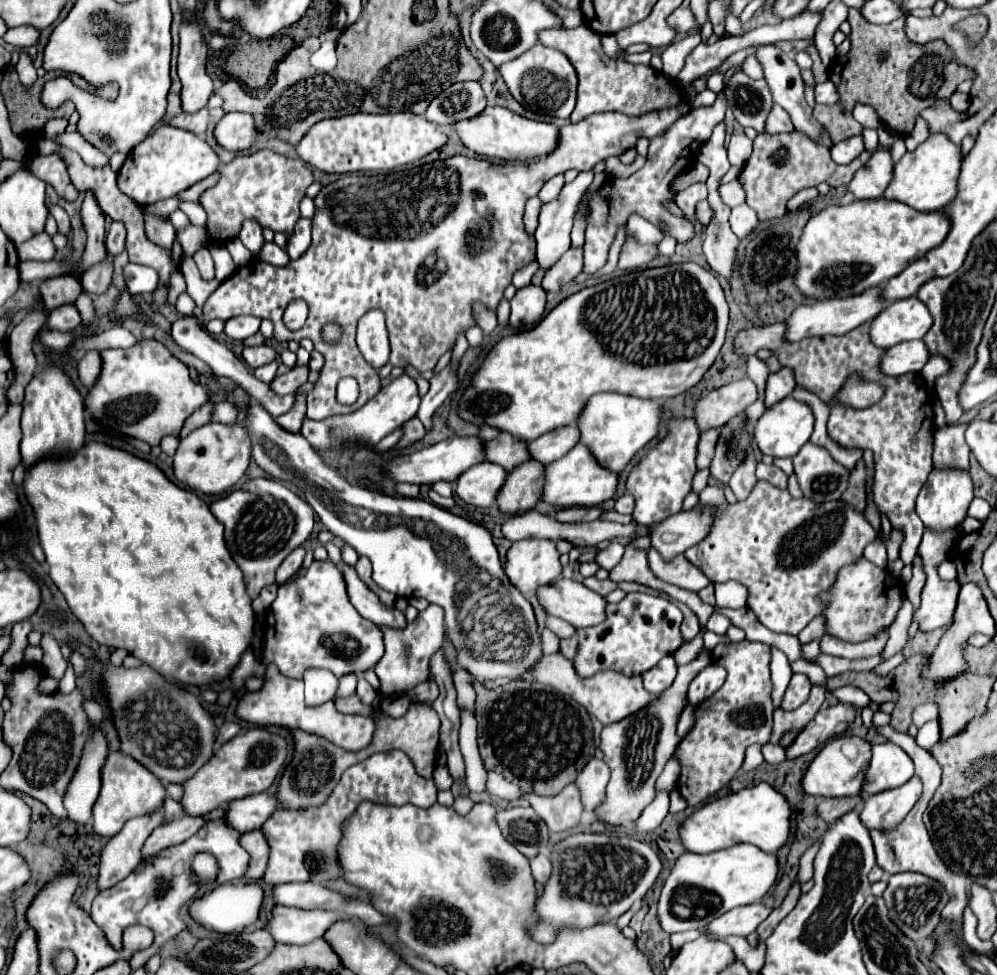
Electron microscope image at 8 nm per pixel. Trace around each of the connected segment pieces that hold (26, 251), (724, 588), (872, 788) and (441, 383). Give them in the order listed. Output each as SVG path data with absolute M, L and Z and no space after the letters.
M48 233L34 235L34 239L28 239L18 247L18 257L22 261L34 259L34 261L52 261L56 255L56 247L52 243L52 237Z
M726 581L716 583L716 605L718 607L730 607L730 609L742 609L748 607L748 589L738 581Z
M890 741L874 745L862 797L898 787L906 783L912 775L914 775L914 763L908 759L904 749L900 749Z
M446 367L440 375L430 379L430 391L422 397L420 409L418 409L418 419L426 427L426 431L432 431L432 415L434 411L444 403L444 399L454 393L458 387L456 381L456 367Z

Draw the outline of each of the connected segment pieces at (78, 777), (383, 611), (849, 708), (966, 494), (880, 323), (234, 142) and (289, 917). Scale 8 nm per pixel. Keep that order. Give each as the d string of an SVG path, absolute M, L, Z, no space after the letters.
M94 733L94 739L86 743L86 755L74 773L70 783L70 791L66 791L64 807L68 811L68 819L74 823L88 823L92 819L92 805L98 799L100 791L100 769L106 759L106 739L104 735Z
M338 563L342 575L344 575L344 581L346 581L346 587L348 587L348 595L350 595L350 601L352 605L356 607L356 611L364 617L364 619L370 619L372 623L376 625L388 625L388 627L396 627L396 629L402 629L406 625L406 619L404 619L404 613L398 611L396 607L386 607L368 587L366 583L362 583L362 579L356 575L356 569L346 565L346 563Z
M836 703L832 707L820 709L818 715L796 737L796 741L786 749L788 759L810 753L812 749L824 745L832 737L842 735L856 721L856 715L858 713L854 703Z
M934 469L930 473L930 479L926 481L926 487L922 487L922 495L918 495L916 513L922 519L926 529L942 533L942 531L950 531L950 529L956 529L958 525L962 525L972 499L974 499L974 495L972 495L972 479L970 479L968 473Z
M918 297L890 303L870 327L870 337L878 347L892 347L902 341L922 339L934 319Z
M226 113L214 127L216 141L228 151L244 151L256 143L260 131L248 113Z
M276 905L266 929L272 931L278 943L308 945L314 939L324 937L324 933L340 919L342 915L334 911L306 911L298 907Z

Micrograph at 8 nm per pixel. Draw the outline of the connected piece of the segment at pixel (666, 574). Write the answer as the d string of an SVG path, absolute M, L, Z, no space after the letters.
M650 547L648 563L652 573L670 585L676 585L688 591L700 591L710 585L710 579L696 565L692 565L684 555L676 555L674 559L666 561L654 547Z

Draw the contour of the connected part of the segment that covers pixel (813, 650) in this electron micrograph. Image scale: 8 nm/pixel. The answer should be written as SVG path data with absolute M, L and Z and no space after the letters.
M818 639L802 645L802 659L804 659L804 661L814 663L820 655L822 655L822 651L820 651L820 641L818 641Z

